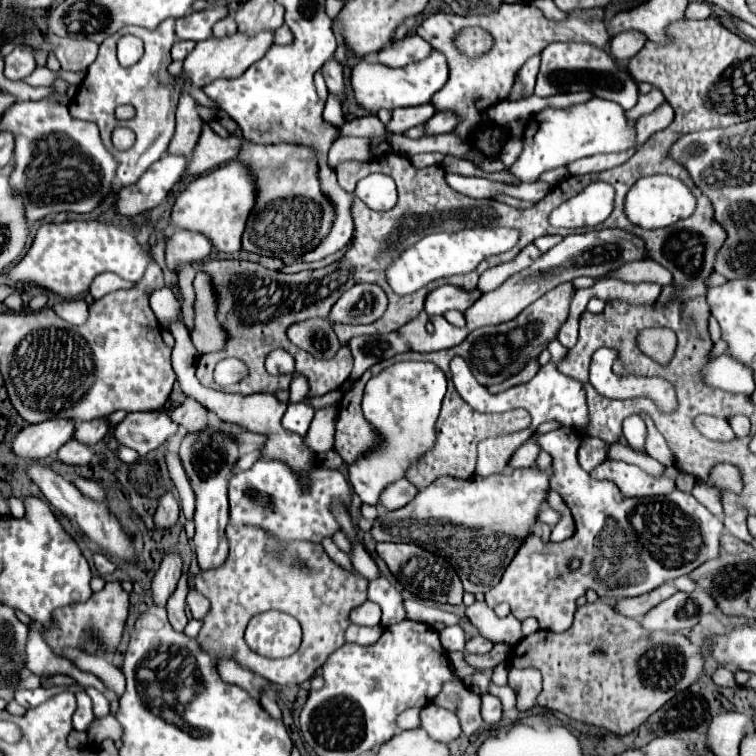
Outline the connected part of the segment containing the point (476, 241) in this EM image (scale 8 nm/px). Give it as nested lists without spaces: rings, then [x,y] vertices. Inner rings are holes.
[[[483,227],[483,229],[463,229],[457,233],[431,233],[421,241],[417,241],[415,245],[411,245],[407,251],[403,251],[401,257],[387,267],[385,271],[387,283],[397,295],[411,295],[437,279],[471,273],[483,259],[505,253],[513,249],[517,243],[519,231],[509,227]]]

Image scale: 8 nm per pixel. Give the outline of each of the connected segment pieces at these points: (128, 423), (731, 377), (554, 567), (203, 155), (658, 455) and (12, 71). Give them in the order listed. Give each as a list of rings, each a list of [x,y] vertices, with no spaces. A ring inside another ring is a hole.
[[[147,411],[129,413],[117,427],[115,437],[121,445],[139,451],[145,457],[149,451],[163,445],[171,435],[175,435],[179,425],[167,415],[167,411]]]
[[[723,353],[715,357],[705,369],[705,383],[711,383],[713,387],[719,387],[723,391],[731,393],[753,393],[755,391],[755,379],[751,375],[751,367],[743,367],[737,359],[731,359],[731,355]]]
[[[559,427],[553,433],[541,435],[539,445],[553,457],[551,469],[555,475],[551,479],[551,489],[558,492],[569,507],[569,511],[573,511],[575,535],[563,543],[547,543],[547,545],[537,535],[525,539],[515,559],[505,569],[501,581],[491,591],[487,591],[489,607],[509,603],[511,613],[519,621],[535,617],[539,621],[539,629],[561,633],[571,627],[577,609],[577,599],[585,595],[587,589],[595,589],[599,597],[615,597],[615,599],[637,597],[653,591],[665,581],[689,575],[699,565],[719,557],[721,533],[725,529],[723,521],[711,515],[711,511],[707,511],[707,507],[703,507],[691,493],[675,489],[669,495],[659,497],[625,497],[619,491],[619,487],[615,487],[615,483],[591,479],[591,475],[577,465],[577,433],[573,427]],[[571,557],[581,561],[581,567],[575,571],[567,569],[567,559]]]
[[[203,125],[201,139],[193,151],[191,163],[189,163],[183,179],[191,177],[191,175],[201,175],[205,171],[211,171],[211,169],[231,161],[231,159],[237,159],[243,141],[247,141],[247,139],[235,137],[235,135],[229,135],[227,139],[223,139],[217,133],[213,133],[209,125]]]
[[[643,415],[643,419],[645,419],[645,423],[647,423],[647,431],[649,431],[649,435],[647,435],[647,443],[645,443],[645,451],[647,451],[647,455],[651,455],[653,459],[657,459],[661,465],[675,465],[675,455],[673,455],[673,451],[669,449],[669,445],[667,445],[667,441],[663,439],[663,435],[661,433],[657,433],[657,431],[653,431],[653,423],[651,423],[651,419],[647,417],[647,415]]]
[[[19,45],[5,57],[5,77],[7,79],[21,81],[27,75],[31,75],[35,67],[37,67],[35,53],[29,45]]]

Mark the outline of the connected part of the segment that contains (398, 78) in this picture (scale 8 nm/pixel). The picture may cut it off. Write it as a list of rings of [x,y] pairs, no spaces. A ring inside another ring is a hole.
[[[433,51],[421,63],[411,63],[411,65],[399,67],[399,69],[391,69],[381,63],[361,61],[351,71],[351,85],[355,89],[357,103],[359,103],[359,107],[363,107],[371,113],[377,113],[379,109],[385,109],[385,107],[391,111],[397,107],[415,107],[415,105],[429,103],[431,97],[439,89],[445,87],[447,79],[449,79],[449,67],[447,67],[443,53],[439,53],[439,51]]]

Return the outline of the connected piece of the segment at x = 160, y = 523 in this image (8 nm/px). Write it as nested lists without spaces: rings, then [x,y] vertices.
[[[165,491],[159,497],[159,507],[155,513],[155,527],[171,527],[179,519],[179,501],[173,497],[173,491]]]

